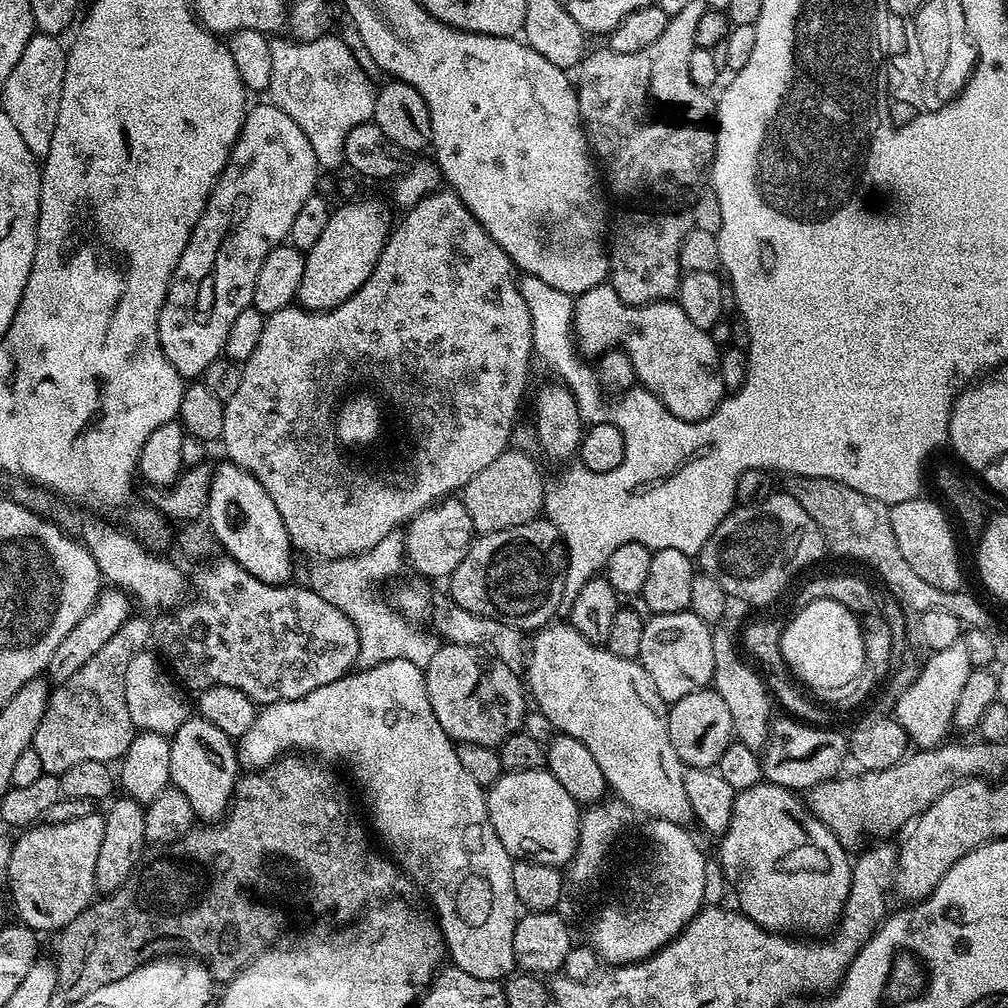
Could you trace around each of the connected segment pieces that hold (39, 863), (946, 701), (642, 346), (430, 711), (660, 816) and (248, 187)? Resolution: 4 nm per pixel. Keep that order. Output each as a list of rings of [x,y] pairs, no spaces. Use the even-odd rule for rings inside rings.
[[[93,814],[70,822],[51,824],[41,822],[21,831],[8,856],[8,884],[12,887],[12,900],[16,903],[19,923],[35,928],[37,933],[55,933],[70,923],[92,903],[98,889],[94,882],[94,865],[98,863],[98,850],[102,846],[103,815]]]
[[[963,642],[946,646],[946,650],[938,650],[927,658],[929,660],[917,674],[916,681],[897,698],[894,711],[895,720],[902,725],[909,741],[920,750],[935,749],[949,739],[948,732],[953,731],[954,708],[958,706],[962,686],[966,686],[966,678],[974,667]]]
[[[611,283],[599,284],[575,297],[574,336],[579,351],[588,358],[621,348],[632,359],[637,381],[654,393],[674,418],[702,422],[714,414],[726,395],[720,369],[722,348],[714,342],[709,329],[690,322],[686,310],[675,299],[629,306],[618,298]]]
[[[394,658],[390,662],[375,664],[373,668],[363,667],[361,670],[353,670],[342,679],[330,682],[330,686],[318,686],[318,690],[310,690],[310,694],[306,694],[302,698],[294,698],[290,702],[265,704],[257,711],[254,726],[250,726],[250,730],[246,730],[246,734],[239,737],[238,740],[239,759],[252,770],[265,768],[267,764],[272,764],[279,757],[292,753],[311,754],[332,766],[336,766],[336,763],[341,760],[348,767],[349,774],[356,779],[357,786],[364,788],[364,800],[368,803],[369,810],[372,811],[373,825],[371,824],[371,827],[374,832],[374,827],[376,827],[375,835],[378,840],[378,835],[380,835],[381,840],[379,843],[385,844],[383,847],[386,849],[387,855],[395,861],[405,877],[412,879],[413,876],[424,887],[425,894],[432,899],[432,904],[436,907],[434,916],[438,921],[440,935],[444,937],[444,946],[450,960],[452,956],[451,963],[466,974],[474,974],[474,978],[500,982],[513,975],[518,968],[512,945],[518,919],[514,874],[512,873],[514,861],[506,850],[506,846],[502,846],[502,842],[498,842],[498,834],[494,834],[494,826],[490,826],[486,789],[478,786],[478,782],[474,782],[474,777],[462,767],[462,761],[458,759],[456,750],[457,745],[448,737],[446,730],[442,730],[438,718],[434,718],[434,706],[430,706],[430,698],[426,694],[424,668],[406,658]]]
[[[556,623],[539,629],[530,640],[526,688],[531,703],[540,707],[541,714],[556,727],[557,733],[578,738],[578,742],[594,754],[594,762],[598,762],[609,789],[633,813],[641,812],[652,820],[687,825],[692,820],[692,811],[686,798],[686,765],[680,761],[678,754],[674,754],[674,746],[670,746],[666,708],[654,690],[654,682],[650,682],[650,674],[646,674],[644,667],[636,660],[622,658],[606,646],[592,644],[582,638],[582,634],[578,634],[571,624]]]
[[[271,102],[256,104],[253,108],[251,105],[245,111],[242,130],[232,147],[228,165],[222,170],[220,177],[216,179],[216,184],[212,187],[206,206],[190,234],[186,250],[182,250],[182,258],[178,258],[178,266],[172,272],[172,281],[168,283],[168,293],[158,318],[160,345],[166,354],[166,358],[170,358],[170,366],[174,366],[174,370],[178,370],[180,376],[185,378],[203,377],[206,366],[210,366],[210,362],[214,362],[223,353],[226,334],[230,334],[230,326],[234,322],[234,318],[238,318],[238,314],[242,314],[242,310],[246,310],[251,305],[252,295],[254,294],[254,282],[258,279],[258,269],[261,268],[262,262],[266,262],[266,254],[270,254],[270,250],[274,250],[278,245],[288,240],[290,226],[294,226],[294,218],[298,215],[299,208],[306,203],[306,198],[310,198],[317,191],[316,174],[318,174],[318,167],[314,150],[311,149],[306,134],[298,128],[297,123],[289,115],[284,114],[282,110],[276,108]]]

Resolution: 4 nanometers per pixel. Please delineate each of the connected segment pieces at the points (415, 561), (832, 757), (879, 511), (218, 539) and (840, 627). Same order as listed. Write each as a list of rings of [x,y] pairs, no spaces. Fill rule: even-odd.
[[[460,498],[437,500],[408,521],[403,537],[404,554],[410,568],[412,564],[413,570],[416,571],[413,573],[424,578],[451,577],[452,572],[458,570],[458,562],[466,558],[466,550],[474,539],[470,510],[466,510],[463,499]]]
[[[793,718],[773,719],[768,742],[762,749],[764,780],[783,788],[815,789],[833,779],[841,771],[848,756],[845,733],[835,732],[832,726],[817,726]]]
[[[801,476],[789,479],[787,491],[800,503],[802,510],[814,518],[818,530],[822,530],[827,551],[836,556],[845,556],[848,560],[861,560],[869,564],[880,575],[898,606],[908,606],[918,613],[929,610],[949,611],[960,624],[967,629],[983,632],[993,631],[994,618],[987,608],[972,594],[959,588],[954,591],[942,591],[931,586],[913,567],[909,566],[902,555],[901,547],[894,536],[890,523],[891,507],[883,504],[878,498],[870,498],[870,494],[862,494],[858,490],[850,490],[842,482],[834,482],[826,478]]]
[[[223,463],[215,465],[206,513],[209,524],[207,527],[215,543],[219,547],[221,544],[228,551],[225,553],[230,559],[254,574],[254,578],[267,584],[289,583],[293,579],[294,549],[290,534],[286,534],[286,526],[282,526],[282,514],[278,514],[270,494],[262,490],[262,482],[258,482],[258,478],[254,478],[237,464]]]
[[[812,600],[799,611],[780,633],[782,654],[791,675],[808,688],[814,684],[832,688],[832,684],[844,684],[844,680],[858,676],[856,668],[864,664],[864,631],[854,613],[833,600]]]

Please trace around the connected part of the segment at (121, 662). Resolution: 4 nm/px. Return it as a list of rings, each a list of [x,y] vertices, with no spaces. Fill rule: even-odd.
[[[133,614],[117,632],[66,682],[55,685],[48,698],[48,709],[38,722],[31,748],[42,761],[45,773],[59,774],[78,766],[78,762],[107,765],[107,760],[119,761],[130,746],[134,727],[126,704],[126,666],[134,656],[153,643],[152,620]]]

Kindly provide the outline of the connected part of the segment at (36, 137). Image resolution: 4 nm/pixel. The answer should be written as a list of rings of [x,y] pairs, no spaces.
[[[33,34],[26,50],[22,50],[22,58],[18,58],[18,66],[10,70],[10,78],[2,85],[2,110],[14,122],[18,134],[22,134],[22,142],[26,142],[30,154],[37,158],[50,154],[50,141],[54,139],[54,126],[58,122],[58,102],[68,61],[65,45],[60,42],[54,36]]]

